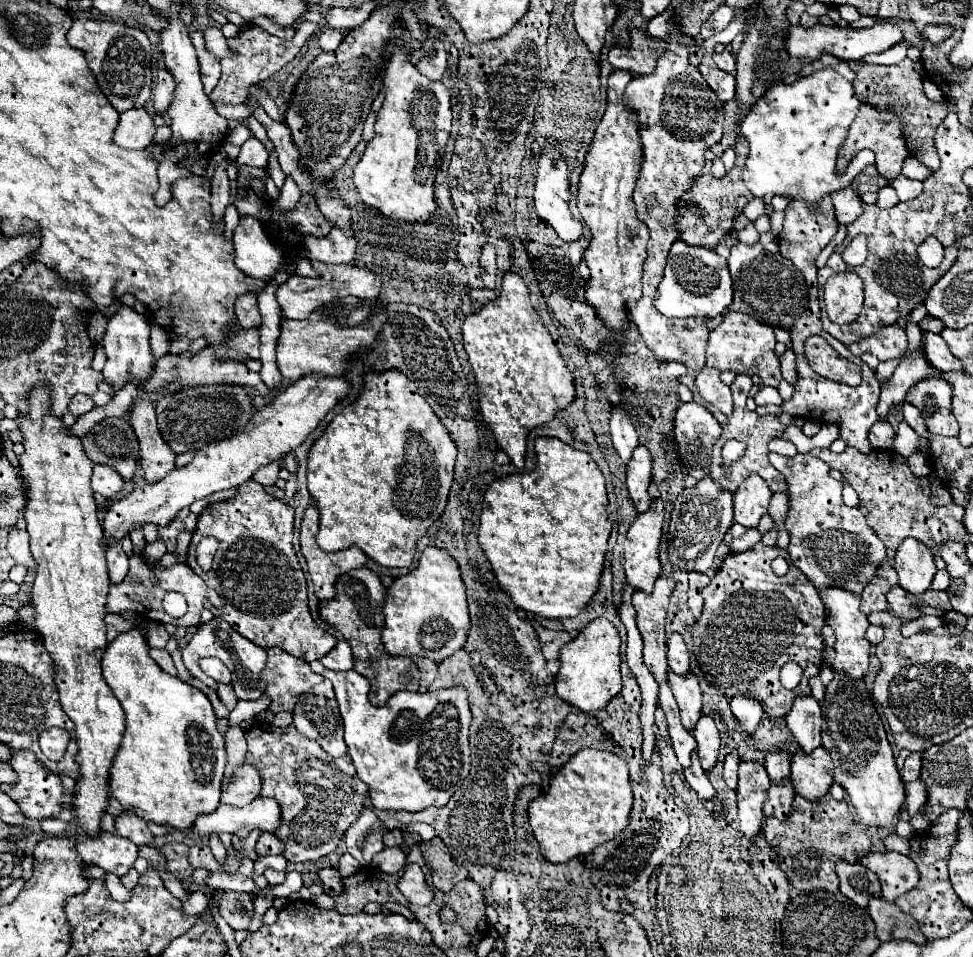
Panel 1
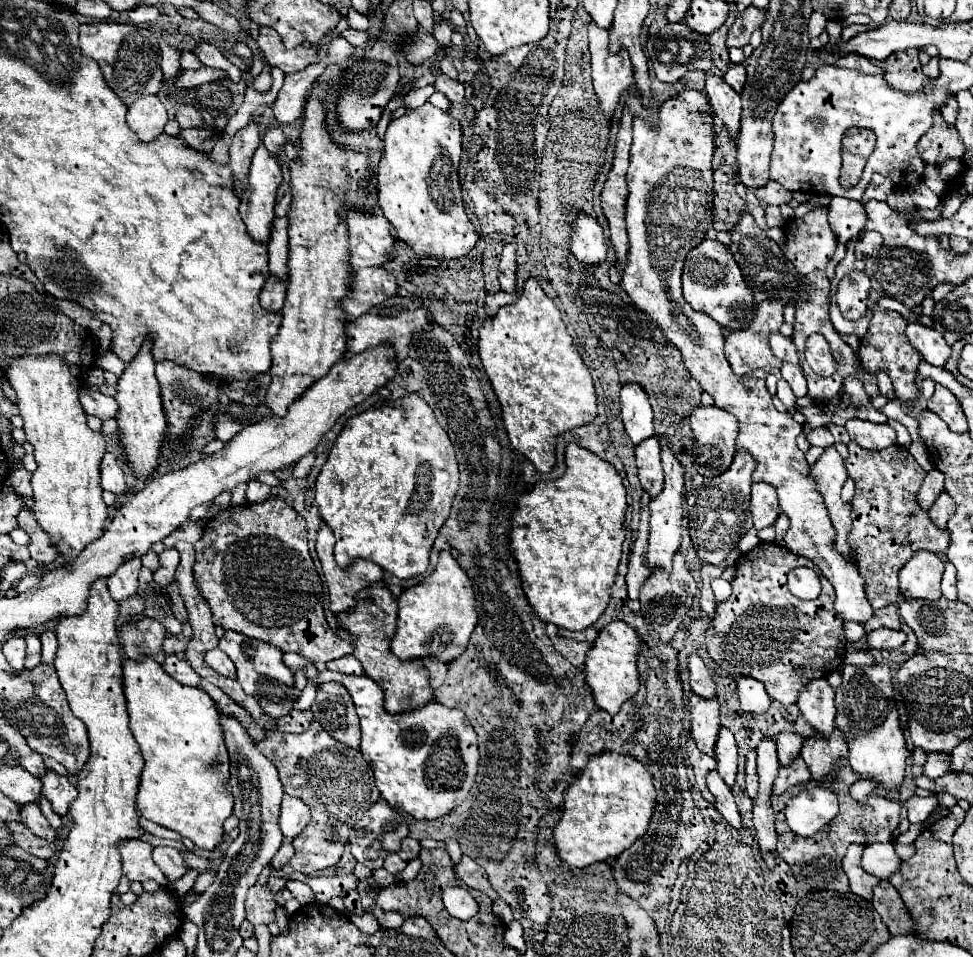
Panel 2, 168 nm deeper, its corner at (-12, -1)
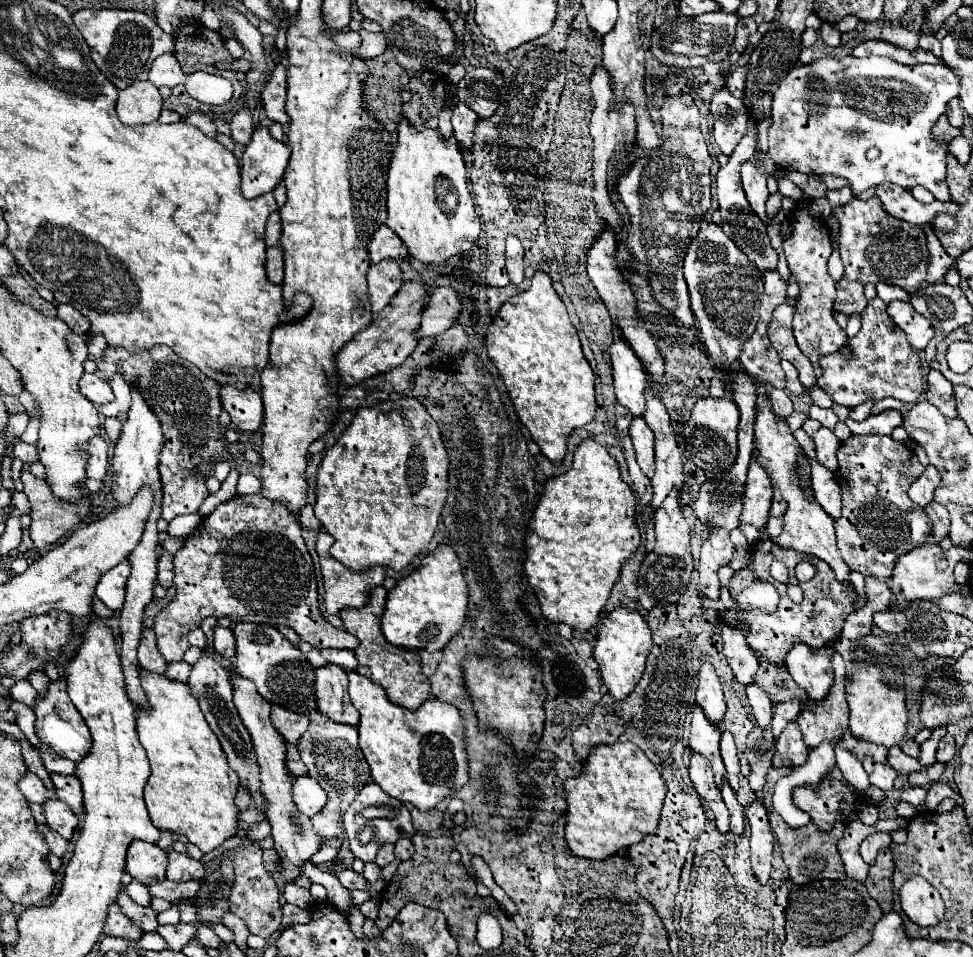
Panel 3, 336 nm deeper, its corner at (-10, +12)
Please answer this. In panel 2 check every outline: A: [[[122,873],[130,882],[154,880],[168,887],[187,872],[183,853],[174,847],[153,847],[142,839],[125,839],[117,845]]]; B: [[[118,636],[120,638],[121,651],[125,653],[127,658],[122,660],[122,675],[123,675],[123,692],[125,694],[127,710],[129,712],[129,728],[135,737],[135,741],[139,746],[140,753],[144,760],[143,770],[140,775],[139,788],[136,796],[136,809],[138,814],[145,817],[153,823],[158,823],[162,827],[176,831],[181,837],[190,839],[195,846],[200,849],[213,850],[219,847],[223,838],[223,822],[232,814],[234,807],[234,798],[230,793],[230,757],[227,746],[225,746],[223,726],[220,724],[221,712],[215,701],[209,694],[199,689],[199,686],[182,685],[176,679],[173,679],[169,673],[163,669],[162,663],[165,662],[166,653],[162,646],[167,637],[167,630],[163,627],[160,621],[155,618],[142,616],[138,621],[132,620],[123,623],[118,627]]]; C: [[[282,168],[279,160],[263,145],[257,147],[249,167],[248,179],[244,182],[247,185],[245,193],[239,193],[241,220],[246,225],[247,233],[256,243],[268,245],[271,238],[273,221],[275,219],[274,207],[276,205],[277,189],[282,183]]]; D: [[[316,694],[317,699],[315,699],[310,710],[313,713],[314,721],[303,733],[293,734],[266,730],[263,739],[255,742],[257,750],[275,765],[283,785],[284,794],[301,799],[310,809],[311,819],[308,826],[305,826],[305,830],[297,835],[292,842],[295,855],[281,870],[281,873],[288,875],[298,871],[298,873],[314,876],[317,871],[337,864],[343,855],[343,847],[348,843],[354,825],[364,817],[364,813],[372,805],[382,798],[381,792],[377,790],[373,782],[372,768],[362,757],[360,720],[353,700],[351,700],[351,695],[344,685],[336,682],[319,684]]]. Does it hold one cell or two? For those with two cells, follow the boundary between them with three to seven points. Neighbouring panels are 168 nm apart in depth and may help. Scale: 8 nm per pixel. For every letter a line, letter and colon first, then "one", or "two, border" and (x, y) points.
A: two, border (153, 847), (151, 857), (169, 881)
B: two, border (127, 658), (137, 659), (141, 655), (148, 655), (161, 664)
C: one
D: two, border (314, 720), (340, 743), (359, 750)

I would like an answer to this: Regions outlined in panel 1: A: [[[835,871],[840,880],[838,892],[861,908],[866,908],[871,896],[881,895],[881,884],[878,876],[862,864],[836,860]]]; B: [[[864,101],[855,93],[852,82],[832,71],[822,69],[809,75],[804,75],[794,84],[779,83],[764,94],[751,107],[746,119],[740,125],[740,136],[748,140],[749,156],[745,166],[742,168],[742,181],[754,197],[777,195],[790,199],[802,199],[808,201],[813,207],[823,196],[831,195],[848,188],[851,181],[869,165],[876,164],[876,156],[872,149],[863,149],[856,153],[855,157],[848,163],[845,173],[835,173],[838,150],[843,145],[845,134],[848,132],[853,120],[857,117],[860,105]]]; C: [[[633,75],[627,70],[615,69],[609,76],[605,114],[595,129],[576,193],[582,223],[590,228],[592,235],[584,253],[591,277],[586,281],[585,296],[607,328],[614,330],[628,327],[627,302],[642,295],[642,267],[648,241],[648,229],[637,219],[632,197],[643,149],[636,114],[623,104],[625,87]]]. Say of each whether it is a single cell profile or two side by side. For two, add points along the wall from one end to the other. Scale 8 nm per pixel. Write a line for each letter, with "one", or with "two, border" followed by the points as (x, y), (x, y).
A: one
B: one
C: one

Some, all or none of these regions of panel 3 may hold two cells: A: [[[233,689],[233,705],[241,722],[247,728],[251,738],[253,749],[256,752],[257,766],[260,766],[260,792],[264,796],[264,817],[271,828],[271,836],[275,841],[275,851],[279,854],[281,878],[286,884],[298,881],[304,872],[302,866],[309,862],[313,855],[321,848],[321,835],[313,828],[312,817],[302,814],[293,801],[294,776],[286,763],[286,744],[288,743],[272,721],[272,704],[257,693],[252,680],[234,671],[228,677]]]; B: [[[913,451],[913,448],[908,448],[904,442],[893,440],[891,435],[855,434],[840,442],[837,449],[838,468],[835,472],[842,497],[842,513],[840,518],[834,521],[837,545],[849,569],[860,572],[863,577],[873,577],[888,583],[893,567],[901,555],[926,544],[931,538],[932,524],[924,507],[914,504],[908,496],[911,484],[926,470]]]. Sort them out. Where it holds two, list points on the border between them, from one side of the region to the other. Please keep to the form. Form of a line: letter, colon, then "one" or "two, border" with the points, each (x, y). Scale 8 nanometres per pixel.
A: one
B: one

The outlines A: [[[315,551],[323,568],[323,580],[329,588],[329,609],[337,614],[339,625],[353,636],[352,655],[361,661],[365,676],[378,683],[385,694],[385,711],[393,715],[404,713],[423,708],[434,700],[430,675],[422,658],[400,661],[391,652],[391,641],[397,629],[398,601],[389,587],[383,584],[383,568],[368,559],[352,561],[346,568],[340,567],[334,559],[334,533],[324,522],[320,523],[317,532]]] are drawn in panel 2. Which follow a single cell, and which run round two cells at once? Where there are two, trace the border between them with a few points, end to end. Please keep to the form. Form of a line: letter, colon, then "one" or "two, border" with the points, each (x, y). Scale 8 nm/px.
A: two, border (382, 582), (374, 582), (361, 588), (354, 595), (354, 604), (337, 614)

